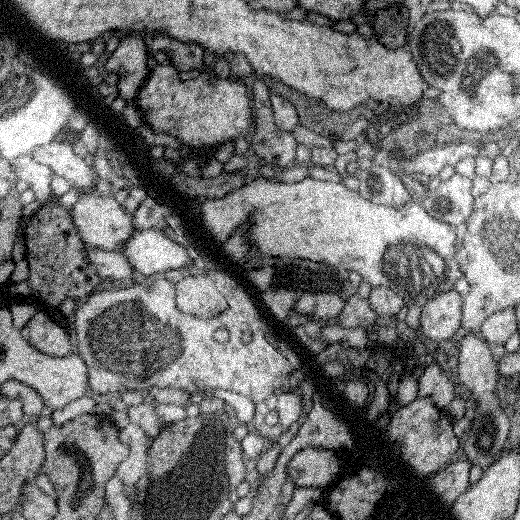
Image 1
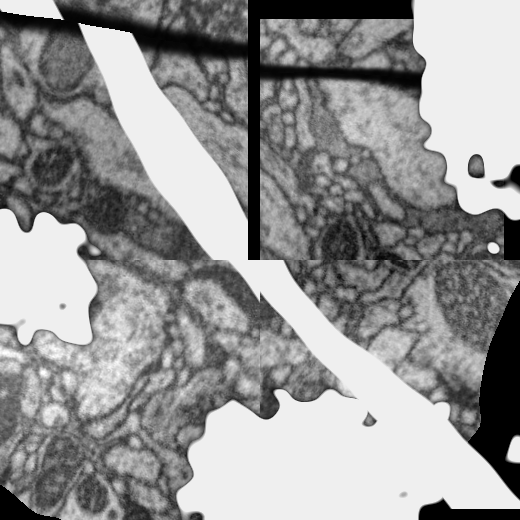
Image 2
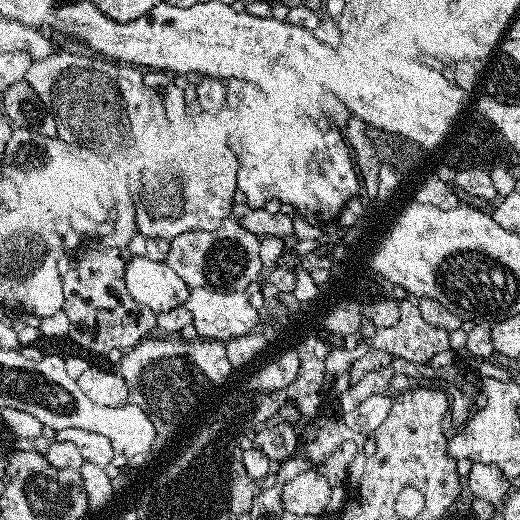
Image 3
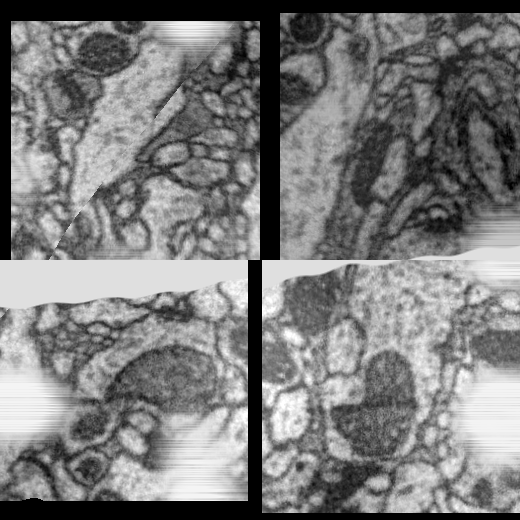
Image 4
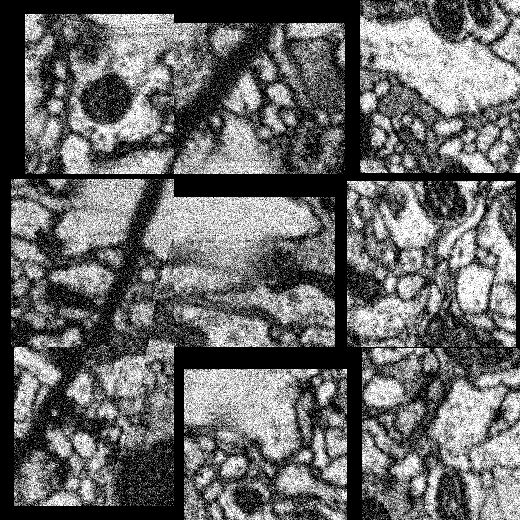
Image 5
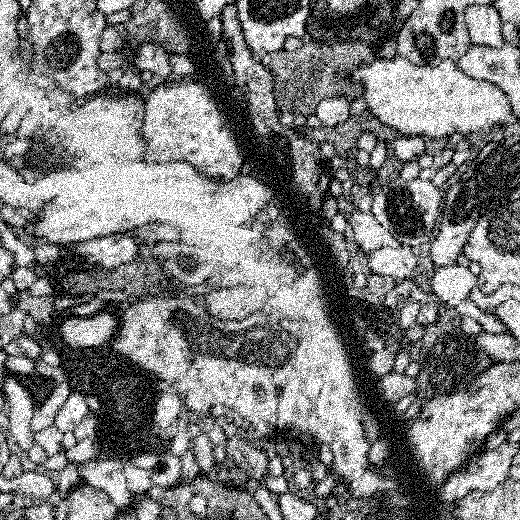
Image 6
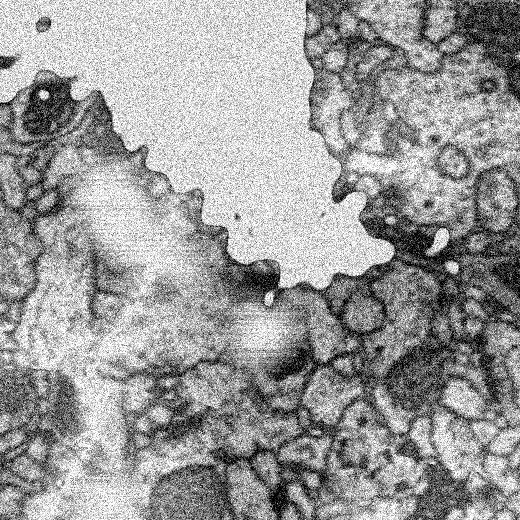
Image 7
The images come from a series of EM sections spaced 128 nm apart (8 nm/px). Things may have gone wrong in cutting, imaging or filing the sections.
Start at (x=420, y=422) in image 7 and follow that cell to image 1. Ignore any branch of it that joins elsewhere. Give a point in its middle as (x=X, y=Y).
(x=49, y=339)

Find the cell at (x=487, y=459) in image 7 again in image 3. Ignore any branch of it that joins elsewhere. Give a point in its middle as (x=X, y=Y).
(x=63, y=455)

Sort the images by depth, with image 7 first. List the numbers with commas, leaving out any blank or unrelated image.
7, 3, 1, 4, 2, 5, 6

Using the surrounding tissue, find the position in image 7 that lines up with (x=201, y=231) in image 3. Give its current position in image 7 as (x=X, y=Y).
(x=259, y=380)

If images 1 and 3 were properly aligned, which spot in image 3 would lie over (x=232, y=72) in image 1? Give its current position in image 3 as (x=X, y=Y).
(x=326, y=115)

